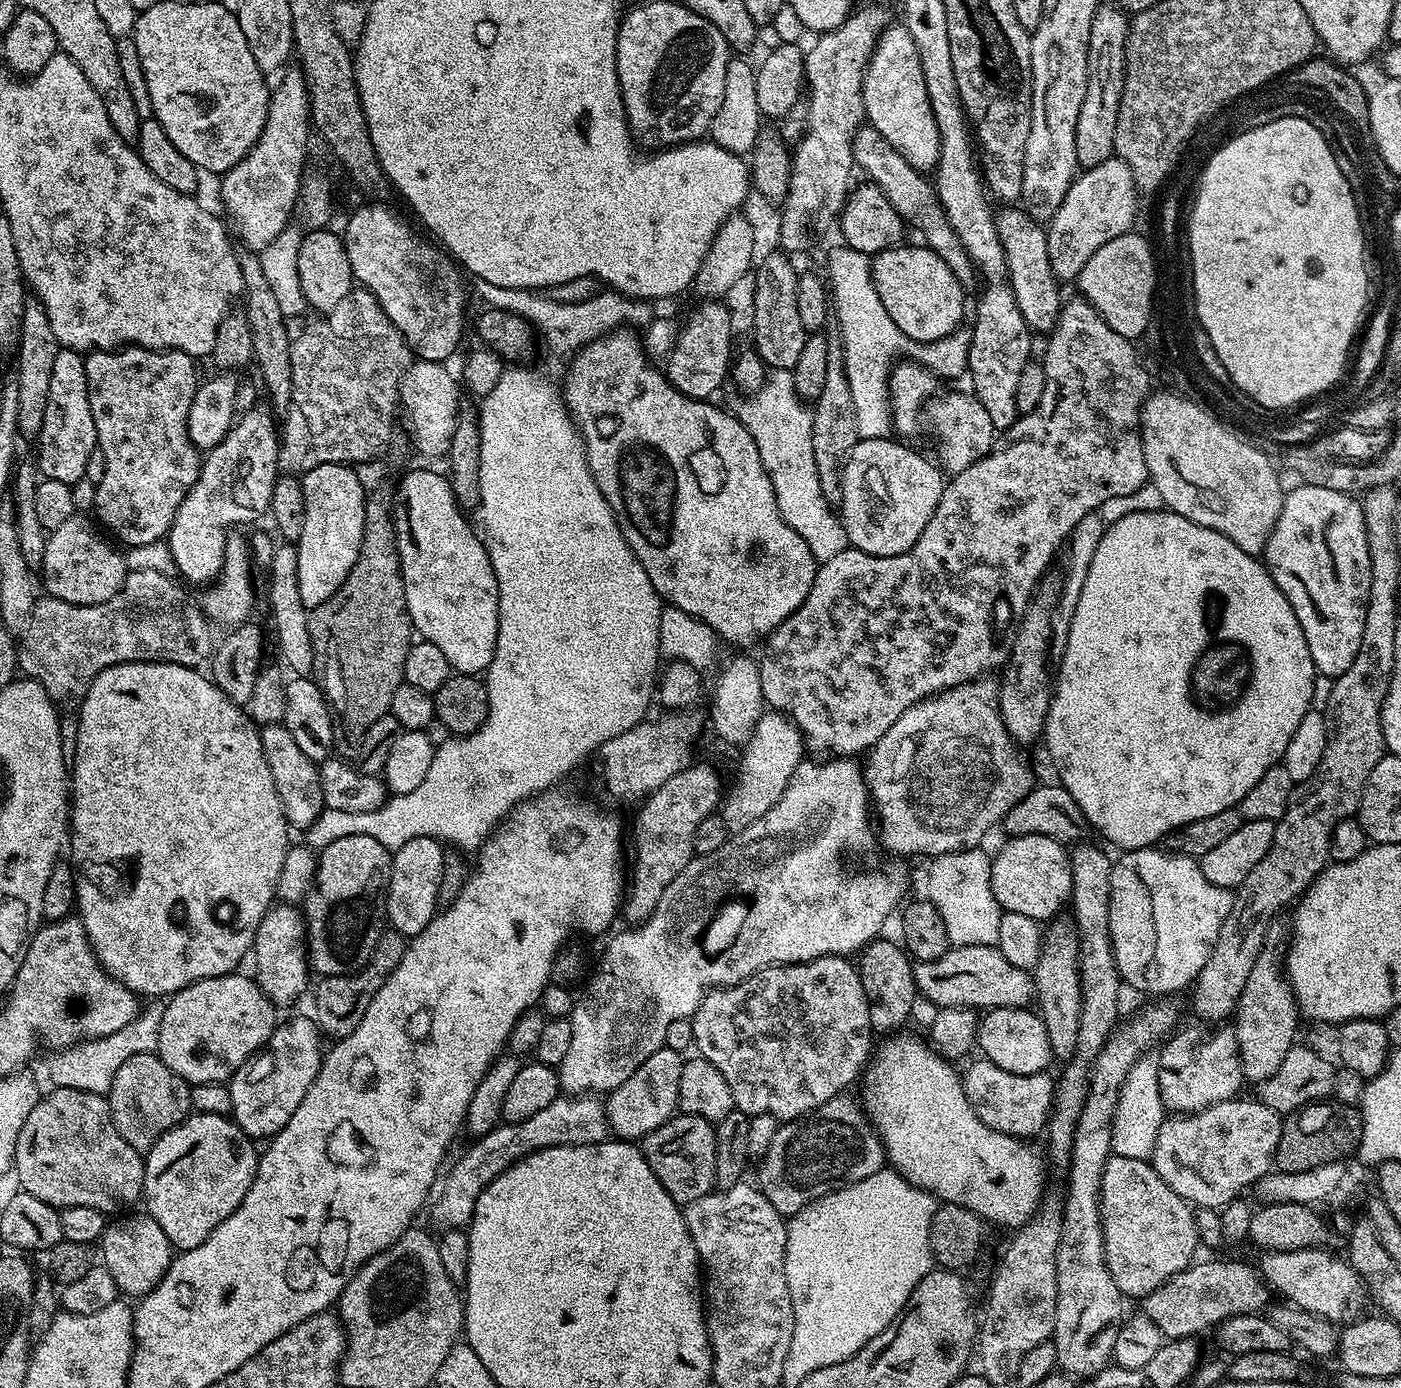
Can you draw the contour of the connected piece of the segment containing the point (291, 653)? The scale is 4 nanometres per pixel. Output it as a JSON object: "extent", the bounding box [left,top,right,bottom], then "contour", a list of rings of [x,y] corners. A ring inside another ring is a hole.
{"extent":[268,543,316,677],"contour":[[[281,543],[274,550],[272,567],[268,575],[268,598],[272,606],[272,624],[276,627],[276,644],[280,647],[283,667],[293,677],[311,677],[312,667],[316,664],[316,648],[312,645],[313,625],[310,623],[310,610],[302,602],[302,594],[298,591],[298,554],[295,543]]]}

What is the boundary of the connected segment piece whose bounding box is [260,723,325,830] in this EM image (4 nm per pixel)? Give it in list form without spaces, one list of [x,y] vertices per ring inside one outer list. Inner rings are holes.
[[[283,723],[263,725],[260,728],[260,737],[262,738],[262,750],[266,754],[266,762],[270,762],[270,774],[274,774],[274,786],[278,786],[278,798],[282,802],[282,810],[286,814],[289,825],[293,829],[306,830],[324,813],[325,809],[317,761],[306,758],[305,752],[294,743],[290,730],[286,730]]]

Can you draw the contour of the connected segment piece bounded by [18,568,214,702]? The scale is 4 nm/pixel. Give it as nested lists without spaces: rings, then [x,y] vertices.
[[[138,568],[129,571],[124,584],[120,587],[120,592],[114,594],[114,598],[110,598],[105,604],[71,604],[70,602],[62,602],[58,598],[47,594],[41,595],[37,600],[32,613],[30,614],[30,622],[24,627],[23,632],[18,636],[18,651],[20,653],[19,671],[23,673],[29,680],[36,680],[46,690],[46,694],[50,694],[53,702],[61,702],[60,700],[79,701],[88,693],[89,686],[94,682],[94,678],[98,678],[98,674],[102,674],[102,670],[106,670],[115,664],[125,664],[126,662],[166,662],[167,664],[177,664],[178,666],[186,666],[187,668],[199,669],[201,666],[209,663],[210,657],[214,651],[214,639],[212,640],[212,632],[209,621],[206,619],[201,605],[196,604],[190,597],[184,593],[185,585],[183,583],[175,584],[173,577],[166,572],[159,572],[153,568]]]

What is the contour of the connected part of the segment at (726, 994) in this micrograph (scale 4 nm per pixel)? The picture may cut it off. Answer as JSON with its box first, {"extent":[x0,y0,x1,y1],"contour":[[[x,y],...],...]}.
{"extent":[690,956,874,1122],"contour":[[[823,956],[817,960],[807,960],[805,964],[774,964],[756,972],[729,988],[713,988],[702,998],[698,1010],[690,1018],[692,1021],[692,1039],[694,1048],[705,1060],[709,1060],[718,1070],[722,1070],[722,1078],[730,1082],[730,1090],[734,1094],[736,1108],[748,1113],[749,1117],[758,1114],[770,1114],[781,1122],[799,1120],[807,1117],[815,1108],[821,1108],[835,1096],[841,1095],[852,1083],[857,1083],[858,1077],[863,1073],[870,1057],[874,1052],[874,1029],[870,1022],[870,1010],[866,1002],[866,994],[862,990],[860,973],[857,965],[851,959],[843,956]]]}

